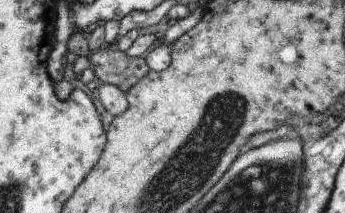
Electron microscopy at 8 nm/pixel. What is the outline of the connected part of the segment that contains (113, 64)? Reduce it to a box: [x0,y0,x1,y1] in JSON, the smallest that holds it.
[90,45,150,93]

